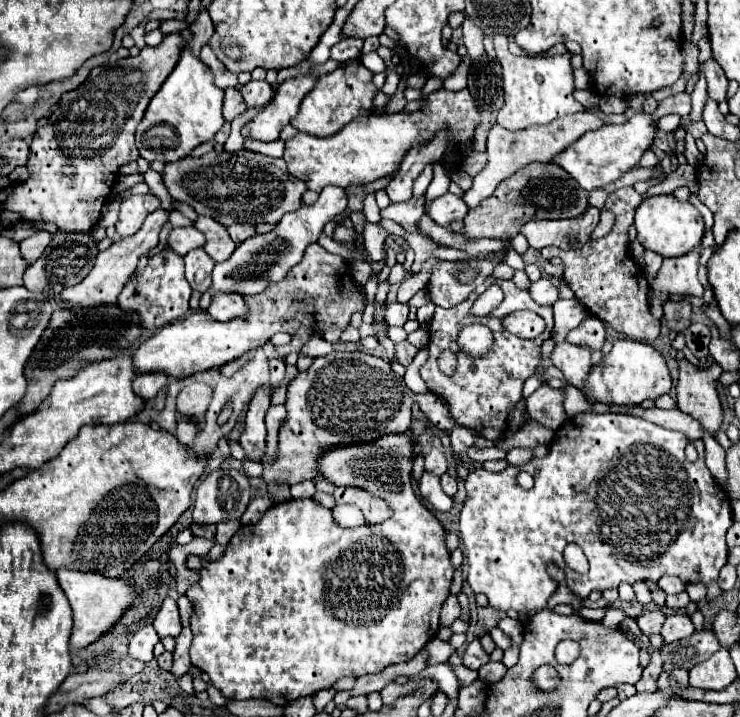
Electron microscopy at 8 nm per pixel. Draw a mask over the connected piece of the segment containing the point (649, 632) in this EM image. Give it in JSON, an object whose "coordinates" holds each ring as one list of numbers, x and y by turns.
{"coordinates":[[651,610,651,612,641,614,637,618,637,624,645,636,653,636,653,634,659,634,663,620,665,620,665,614,661,610]]}

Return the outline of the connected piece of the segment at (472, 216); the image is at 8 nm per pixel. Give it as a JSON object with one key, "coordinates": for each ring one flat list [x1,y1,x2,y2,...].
{"coordinates":[[527,164,517,170,509,180,503,180,493,196,483,200,477,208,465,216,465,228,461,230,467,238,513,238,519,228,533,218,575,218,589,208,589,192,583,190,573,176,569,176,557,164]]}

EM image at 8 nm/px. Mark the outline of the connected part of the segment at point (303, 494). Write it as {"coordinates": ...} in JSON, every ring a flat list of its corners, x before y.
{"coordinates":[[301,482,301,484,291,486,291,496,293,498,311,498,315,492,317,490,315,490,313,482]]}

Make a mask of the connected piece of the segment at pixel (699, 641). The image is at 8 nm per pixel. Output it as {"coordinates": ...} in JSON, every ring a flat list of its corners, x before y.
{"coordinates":[[711,630,695,632,689,638,677,640,659,650,663,656,663,670,675,670,675,668,691,670,699,662,709,660,709,656,717,652,717,648,721,648,721,644]]}

